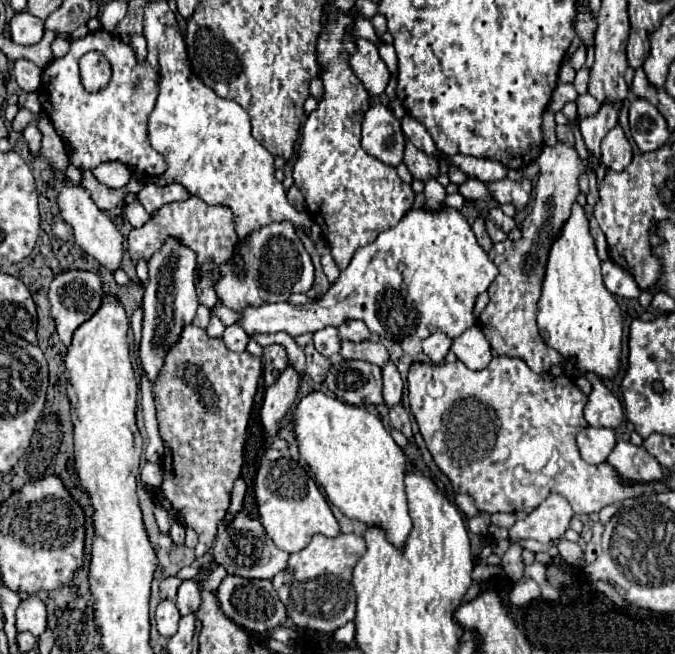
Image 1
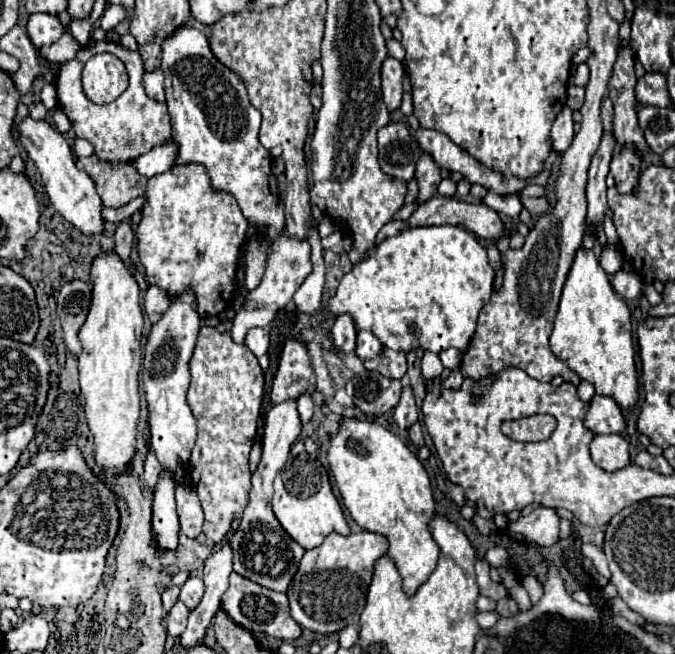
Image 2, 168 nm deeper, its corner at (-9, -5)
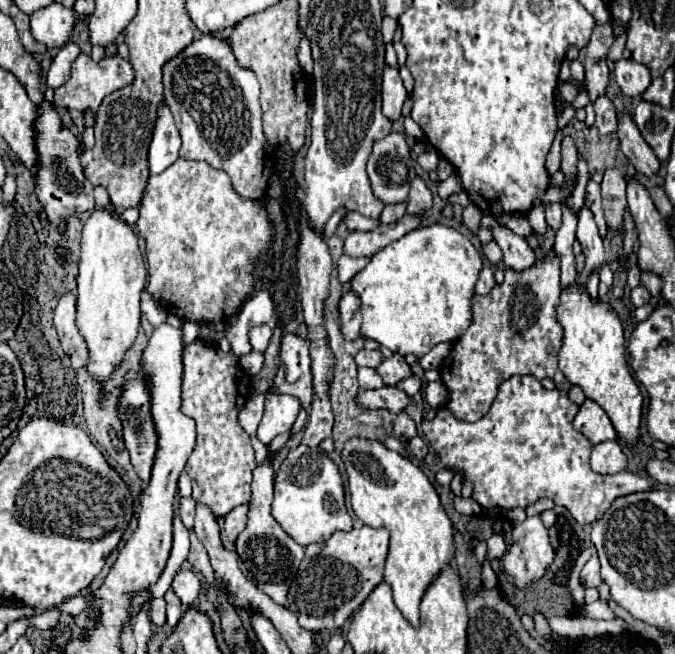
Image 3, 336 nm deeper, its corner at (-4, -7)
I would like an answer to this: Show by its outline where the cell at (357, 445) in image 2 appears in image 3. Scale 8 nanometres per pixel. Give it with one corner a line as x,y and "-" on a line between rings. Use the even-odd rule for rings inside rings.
353,437
353,439
349,439
345,443
345,447
341,451
341,459
343,459
347,481
349,481
349,495
351,495
353,513
365,525
375,527
375,529
385,527
391,533
389,555
387,555
387,561
385,561
385,581
391,585
395,605
399,607
403,617
413,627
417,627
419,625
419,601
421,601
425,589
435,579
439,569
445,563
453,561
453,553
455,553
455,547
453,547
453,525
451,525
449,517
445,515
445,511
441,509
439,497
437,497
433,485
429,483
429,479
425,477
425,473
417,465
413,465
407,457
387,449
381,441
-
375,469
379,471
379,475
373,473

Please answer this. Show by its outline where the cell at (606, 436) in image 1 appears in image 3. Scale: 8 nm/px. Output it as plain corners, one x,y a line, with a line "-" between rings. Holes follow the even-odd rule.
603,441
593,447
591,453
591,469
595,473
607,475
607,473
619,473
627,467
627,457
621,451
617,441

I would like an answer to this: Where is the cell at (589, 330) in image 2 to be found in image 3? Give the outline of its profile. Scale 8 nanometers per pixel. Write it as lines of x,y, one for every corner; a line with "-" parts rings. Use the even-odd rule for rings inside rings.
571,283
561,291
561,303
557,307
557,321
563,327
563,345
559,349
559,369
569,383
579,385
585,397
597,401
609,415
615,431
629,443
635,443
639,437
643,397
629,373
625,357
625,337
617,311
593,299
585,285

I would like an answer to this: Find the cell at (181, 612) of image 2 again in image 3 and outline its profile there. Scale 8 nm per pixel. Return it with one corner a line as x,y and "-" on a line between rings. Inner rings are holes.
169,589
165,593
165,601
167,601
167,629
173,629
173,627
177,627
181,615
183,615
183,607
181,607
179,597
173,593
173,589

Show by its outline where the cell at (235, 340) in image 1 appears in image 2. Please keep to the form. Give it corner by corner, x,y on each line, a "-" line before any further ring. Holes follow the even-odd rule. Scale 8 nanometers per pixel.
260,327
250,329
250,333
246,335
246,347
248,347
256,357
262,357
262,355
268,351
268,347
270,347
268,331
266,331
266,329
260,329

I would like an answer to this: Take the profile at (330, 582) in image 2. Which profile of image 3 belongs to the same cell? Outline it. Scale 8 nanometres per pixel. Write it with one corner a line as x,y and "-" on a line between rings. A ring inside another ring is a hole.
353,527
351,531
333,533
323,543
305,547
305,557
289,587
289,609
299,617
299,625
313,633
341,627
369,597
383,579
383,563
387,557
387,529

